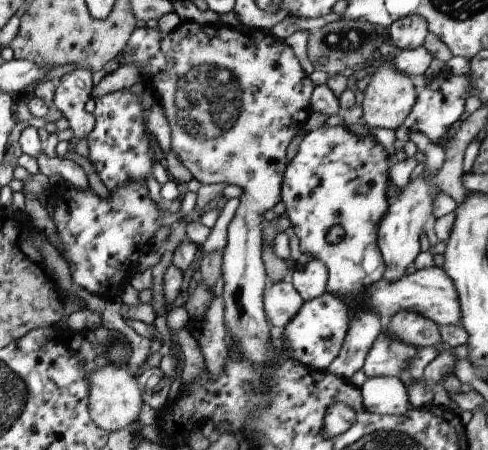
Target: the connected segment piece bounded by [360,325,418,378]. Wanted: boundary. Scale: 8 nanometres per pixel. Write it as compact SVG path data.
M383 325L381 326L380 333L369 347L367 354L363 360L362 367L360 368L366 378L371 377L397 377L403 370L408 370L409 361L415 354L417 354L417 347L404 343L397 337L390 337L387 333L383 332Z

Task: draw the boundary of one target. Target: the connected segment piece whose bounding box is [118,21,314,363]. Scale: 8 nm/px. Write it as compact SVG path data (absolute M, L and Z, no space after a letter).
M182 21L176 26L175 30L170 32L161 32L159 29L150 29L144 25L138 24L129 35L123 50L119 54L119 63L127 65L137 65L140 71L146 74L143 83L149 86L154 95L154 100L160 104L167 124L170 128L170 151L175 158L189 170L190 175L196 178L201 184L222 183L225 185L235 185L240 188L239 204L226 227L226 243L222 250L222 274L224 280L222 299L224 304L223 316L224 327L226 328L227 348L239 351L242 357L247 357L252 363L268 363L272 355L270 346L269 332L271 326L264 315L262 303L263 284L265 284L266 272L262 263L262 229L266 223L263 219L263 213L275 206L280 200L280 184L287 166L287 144L289 140L302 130L303 123L307 120L311 110L309 108L310 94L314 89L311 80L301 69L297 58L293 55L291 48L277 38L270 29L258 29L247 26L228 26L217 22L215 24L201 24L193 21Z

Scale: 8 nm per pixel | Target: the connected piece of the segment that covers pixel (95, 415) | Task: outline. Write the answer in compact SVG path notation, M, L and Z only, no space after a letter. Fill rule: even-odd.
M107 363L88 374L88 415L100 429L108 433L125 429L125 426L137 419L141 403L136 379L125 366Z

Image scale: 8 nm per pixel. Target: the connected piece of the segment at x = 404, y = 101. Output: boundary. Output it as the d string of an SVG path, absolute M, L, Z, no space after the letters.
M391 61L383 62L376 68L370 76L369 83L365 86L360 122L369 129L377 127L395 130L411 110L416 99L416 93L412 78L409 75L398 71Z

